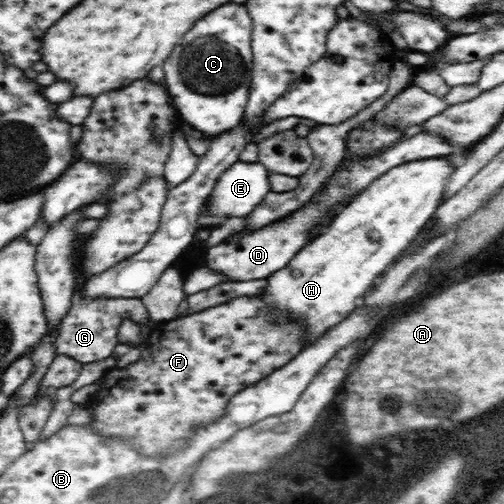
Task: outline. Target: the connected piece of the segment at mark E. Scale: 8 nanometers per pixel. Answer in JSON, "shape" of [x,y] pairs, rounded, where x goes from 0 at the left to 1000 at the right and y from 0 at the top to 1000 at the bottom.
{"shape":[[[512,321],[460,325],[415,385],[411,421],[421,429],[490,431],[538,379],[536,343]]]}

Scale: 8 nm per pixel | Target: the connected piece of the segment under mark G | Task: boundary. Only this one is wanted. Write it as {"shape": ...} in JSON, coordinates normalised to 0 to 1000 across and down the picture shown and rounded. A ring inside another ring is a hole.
{"shape":[[[147,575],[143,607],[127,627],[123,643],[115,647],[115,667],[101,683],[109,702],[135,704],[135,710],[151,712],[151,718],[198,718],[222,704],[226,688],[236,683],[236,651],[246,635],[276,647],[280,639],[290,639],[290,633],[300,633],[300,625],[280,591],[179,589],[167,577]]]}

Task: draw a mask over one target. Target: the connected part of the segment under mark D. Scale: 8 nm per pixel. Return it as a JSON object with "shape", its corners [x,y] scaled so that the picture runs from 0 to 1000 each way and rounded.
{"shape":[[[835,260],[806,278],[792,280],[786,290],[766,296],[750,310],[690,317],[690,321],[683,321],[675,339],[653,353],[643,375],[635,375],[629,385],[623,385],[615,399],[567,431],[528,444],[520,452],[462,462],[438,484],[411,494],[403,502],[395,526],[407,526],[417,536],[448,544],[460,560],[528,554],[540,540],[563,532],[599,490],[611,486],[627,470],[625,460],[633,456],[635,448],[651,435],[663,433],[671,407],[690,405],[702,397],[704,389],[734,369],[740,357],[774,339],[780,329],[794,329],[798,323],[813,323],[823,317],[881,312],[889,306],[917,302],[925,294],[897,288],[869,266]]]}

